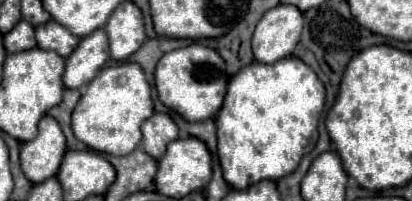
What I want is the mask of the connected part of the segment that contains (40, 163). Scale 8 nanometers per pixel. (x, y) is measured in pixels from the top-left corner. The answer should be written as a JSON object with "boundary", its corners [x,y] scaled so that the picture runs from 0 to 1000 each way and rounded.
{"boundary":[[[104,577],[95,607],[90,677],[51,726],[51,836],[61,876],[80,915],[133,876],[158,746],[163,736],[148,627],[133,587]]]}

